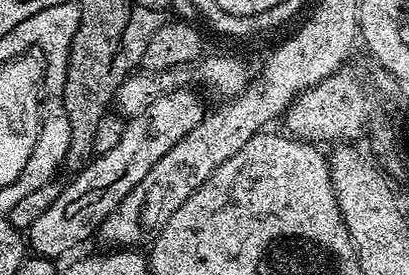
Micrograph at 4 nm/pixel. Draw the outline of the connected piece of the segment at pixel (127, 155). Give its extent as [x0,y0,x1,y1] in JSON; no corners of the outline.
[28,87,206,259]

